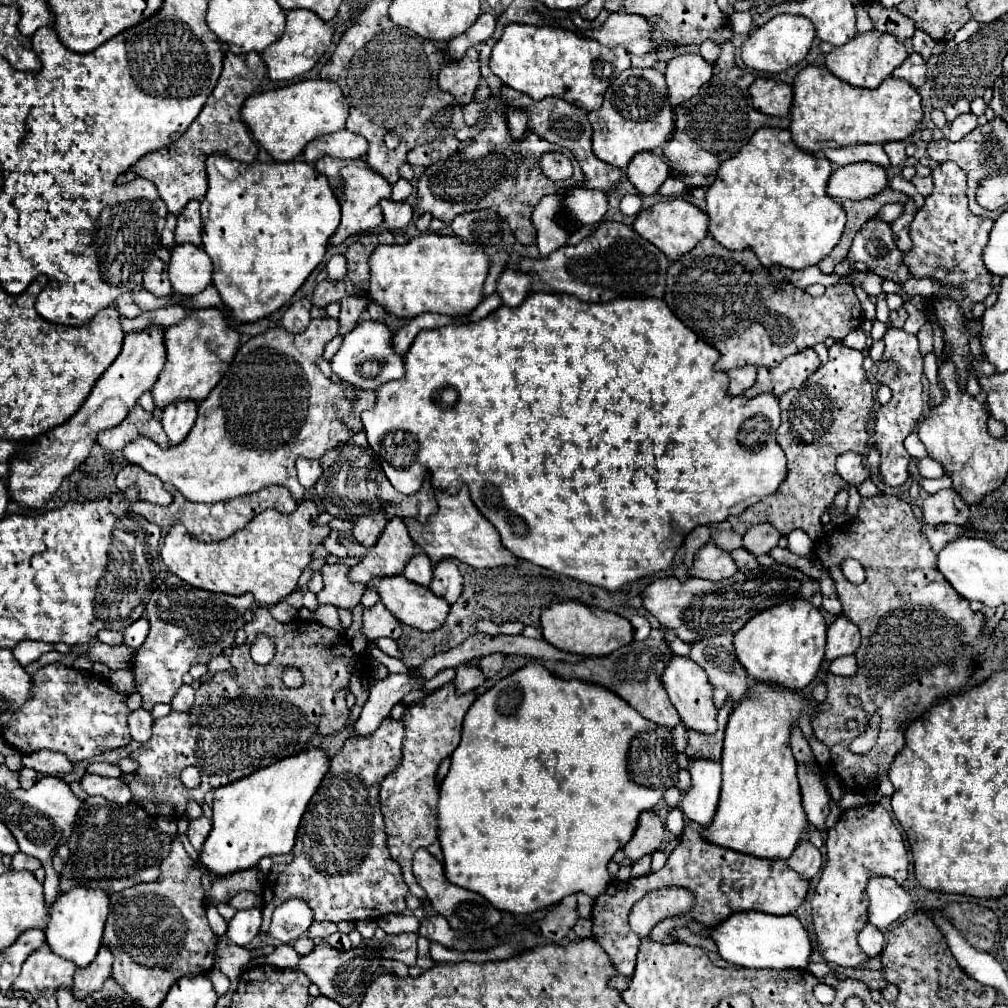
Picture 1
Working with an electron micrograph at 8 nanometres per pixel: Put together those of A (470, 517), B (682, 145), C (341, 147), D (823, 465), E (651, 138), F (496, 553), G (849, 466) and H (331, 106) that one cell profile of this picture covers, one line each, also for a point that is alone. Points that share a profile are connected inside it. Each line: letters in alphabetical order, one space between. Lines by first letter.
A F
B
C
D
E
G
H

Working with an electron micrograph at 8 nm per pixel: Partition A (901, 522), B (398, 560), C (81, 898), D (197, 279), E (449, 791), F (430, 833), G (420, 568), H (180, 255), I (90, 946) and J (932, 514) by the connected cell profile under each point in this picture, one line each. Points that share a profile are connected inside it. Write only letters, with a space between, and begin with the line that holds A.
A
B
C I
D H
E
F
G
J

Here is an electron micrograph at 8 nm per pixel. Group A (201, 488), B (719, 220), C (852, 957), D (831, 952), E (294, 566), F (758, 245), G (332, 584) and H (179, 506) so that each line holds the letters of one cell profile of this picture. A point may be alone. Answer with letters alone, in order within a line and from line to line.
A
B F
C D
E
G
H

